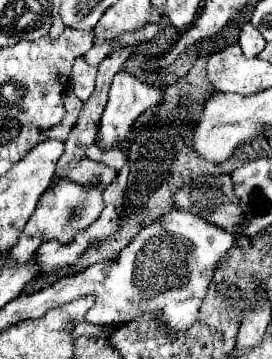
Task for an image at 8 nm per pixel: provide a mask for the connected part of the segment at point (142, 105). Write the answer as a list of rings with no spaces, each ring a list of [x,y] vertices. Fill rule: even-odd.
[[[118,71],[112,79],[112,85],[110,85],[110,97],[108,97],[108,103],[106,103],[106,109],[102,113],[102,119],[100,119],[100,147],[102,149],[108,149],[112,147],[114,143],[118,141],[124,141],[126,135],[130,133],[134,121],[150,107],[158,105],[162,101],[162,91],[160,89],[154,89],[150,85],[144,85],[142,81],[138,81],[136,77],[132,77],[128,71]]]

